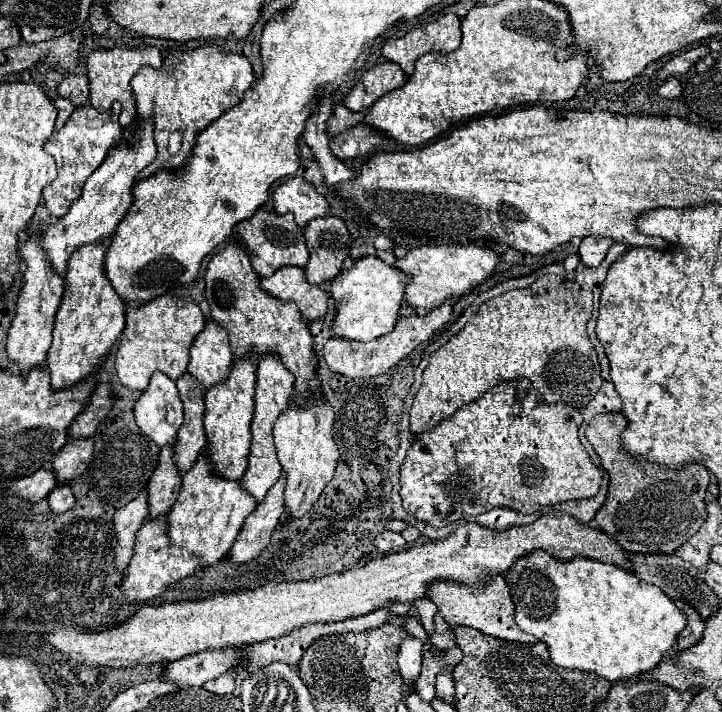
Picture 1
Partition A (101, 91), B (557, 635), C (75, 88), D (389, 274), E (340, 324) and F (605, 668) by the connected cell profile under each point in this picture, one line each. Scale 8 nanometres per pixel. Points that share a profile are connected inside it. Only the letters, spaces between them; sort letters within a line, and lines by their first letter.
A
B F
C
D E

